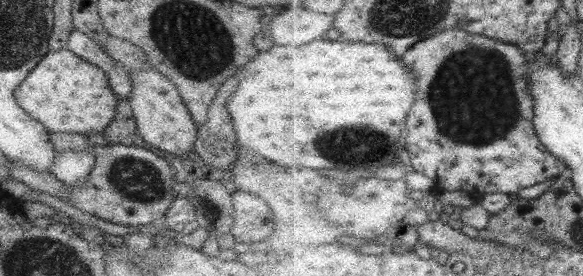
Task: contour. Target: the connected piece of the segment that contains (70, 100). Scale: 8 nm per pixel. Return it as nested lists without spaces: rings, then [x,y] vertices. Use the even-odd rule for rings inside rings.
[[[67,47],[49,51],[34,71],[16,89],[16,103],[34,121],[50,133],[65,132],[88,135],[104,131],[116,117],[118,99],[110,89],[107,72],[78,57]]]

